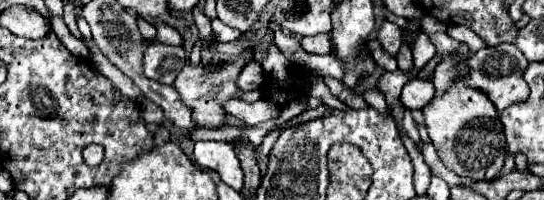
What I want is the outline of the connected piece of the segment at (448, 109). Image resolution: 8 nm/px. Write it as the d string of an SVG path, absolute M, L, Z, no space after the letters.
M462 62L458 82L446 94L436 96L422 110L426 118L426 130L446 168L456 172L458 176L474 180L492 180L494 176L500 174L506 158L504 128L500 124L498 110L488 100L488 96L484 96L484 92L480 90L468 88L462 82L462 76L466 76L466 72L468 66L466 62Z

